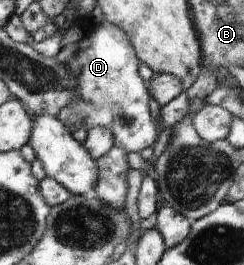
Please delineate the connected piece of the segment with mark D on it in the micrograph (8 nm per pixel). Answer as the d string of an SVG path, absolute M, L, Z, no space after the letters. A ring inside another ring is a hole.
M102 18L95 24L95 29L78 41L76 52L66 63L77 79L77 99L73 105L62 108L57 117L71 132L105 127L114 135L114 145L119 145L121 151L140 152L157 140L157 125L149 111L148 89L139 75L141 60L123 29Z

